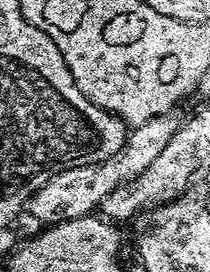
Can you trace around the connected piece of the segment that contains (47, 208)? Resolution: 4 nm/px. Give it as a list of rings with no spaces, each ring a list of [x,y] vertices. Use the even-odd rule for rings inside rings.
[[[168,112],[135,126],[126,143],[103,162],[88,161],[52,175],[50,181],[29,199],[29,213],[44,221],[46,225],[78,220],[82,216],[93,214],[108,193],[132,183],[150,167],[163,149],[166,149],[166,145],[176,135],[180,124],[179,118],[176,119],[174,116],[175,114]]]

